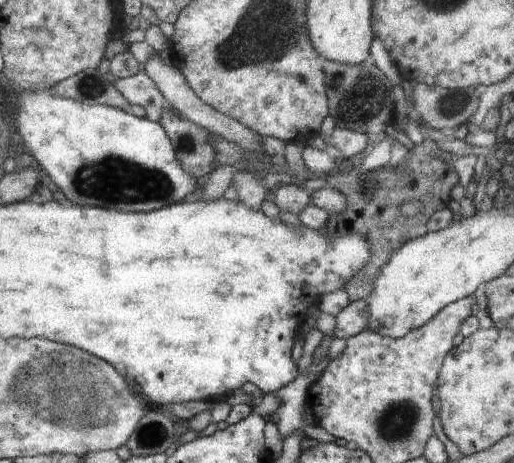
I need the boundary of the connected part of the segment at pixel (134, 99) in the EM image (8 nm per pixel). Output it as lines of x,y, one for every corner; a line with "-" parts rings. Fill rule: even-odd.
147,70
139,72
127,79
117,79
117,89
127,97
128,103
141,105
147,111
147,118
161,123
163,113
167,105
167,98
163,95
159,84
147,73

